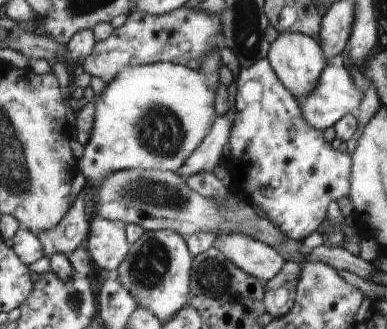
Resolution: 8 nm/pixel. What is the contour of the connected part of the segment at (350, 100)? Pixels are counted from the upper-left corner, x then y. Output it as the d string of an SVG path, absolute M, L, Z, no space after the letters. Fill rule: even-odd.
M327 65L327 69L320 75L320 81L316 83L316 89L312 95L306 95L304 99L298 97L300 113L304 119L318 131L324 132L329 127L337 127L343 122L348 114L356 113L362 99L364 90L355 87L354 79L349 70L344 66Z

